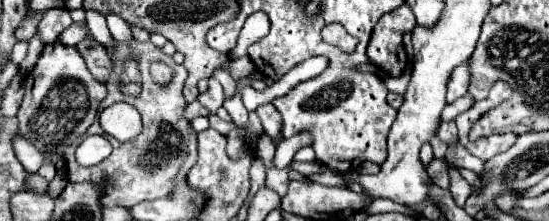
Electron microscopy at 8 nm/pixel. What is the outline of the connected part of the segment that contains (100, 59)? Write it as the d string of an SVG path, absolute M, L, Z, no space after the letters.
M83 41L77 43L75 47L77 47L77 51L83 55L83 59L85 59L89 71L93 73L93 77L95 77L99 83L107 83L107 79L109 79L109 75L111 75L111 71L113 71L113 61L111 61L111 57L105 53L105 47L103 47L103 45L89 45L89 43L83 45Z

